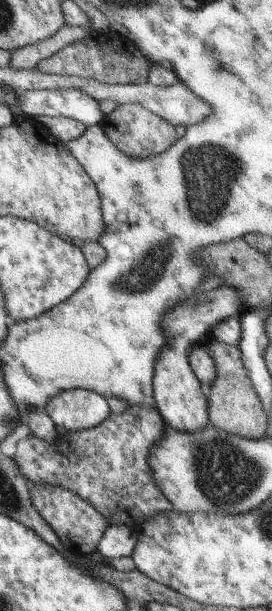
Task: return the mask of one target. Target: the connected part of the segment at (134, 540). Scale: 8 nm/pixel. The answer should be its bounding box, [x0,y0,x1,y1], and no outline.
[97,525,139,558]

